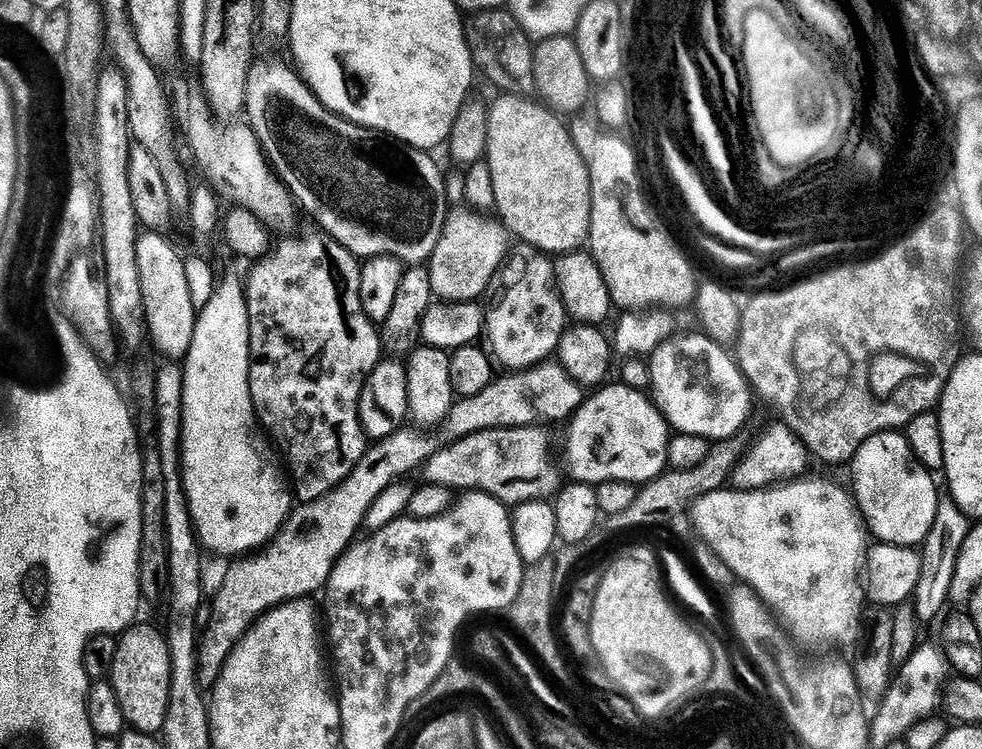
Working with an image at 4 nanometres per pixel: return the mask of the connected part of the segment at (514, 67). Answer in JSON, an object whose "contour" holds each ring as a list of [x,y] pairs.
{"contour":[[[495,8],[489,12],[475,13],[467,21],[466,35],[473,65],[479,71],[481,68],[485,78],[497,84],[501,88],[499,90],[501,93],[532,94],[536,92],[534,58],[532,57],[534,40],[516,21],[511,11]]]}

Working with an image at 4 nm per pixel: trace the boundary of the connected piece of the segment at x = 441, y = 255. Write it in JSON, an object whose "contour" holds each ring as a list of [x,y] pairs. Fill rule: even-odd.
{"contour":[[[463,206],[457,210],[449,211],[448,221],[444,227],[442,238],[438,238],[438,246],[432,252],[430,259],[430,271],[433,280],[435,295],[444,302],[476,302],[480,295],[489,291],[492,279],[500,271],[502,265],[509,259],[508,240],[510,233],[499,219],[485,214],[480,210],[473,210],[471,207]]]}

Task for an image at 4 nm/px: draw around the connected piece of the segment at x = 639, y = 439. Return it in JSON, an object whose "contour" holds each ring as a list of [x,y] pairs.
{"contour":[[[614,382],[611,384],[603,385],[600,389],[597,389],[592,395],[589,395],[582,407],[572,417],[570,428],[570,454],[568,456],[568,464],[570,466],[571,476],[577,483],[590,484],[597,486],[607,481],[624,481],[626,483],[633,484],[635,486],[645,486],[651,483],[652,480],[658,479],[663,475],[666,469],[669,467],[668,451],[670,445],[670,425],[667,420],[664,419],[660,409],[656,407],[655,403],[644,392],[632,389],[628,392],[628,387],[622,383]]]}

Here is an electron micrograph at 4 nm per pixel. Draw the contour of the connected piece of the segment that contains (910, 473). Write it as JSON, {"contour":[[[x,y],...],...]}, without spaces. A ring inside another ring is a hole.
{"contour":[[[903,431],[883,432],[874,434],[874,438],[866,438],[862,446],[858,446],[858,454],[850,461],[852,468],[852,488],[854,503],[867,525],[876,535],[875,539],[881,544],[897,544],[903,548],[916,548],[923,545],[930,534],[931,528],[938,520],[936,511],[940,508],[940,496],[936,493],[933,473],[920,465],[919,460],[912,453],[912,447],[907,435]]]}

